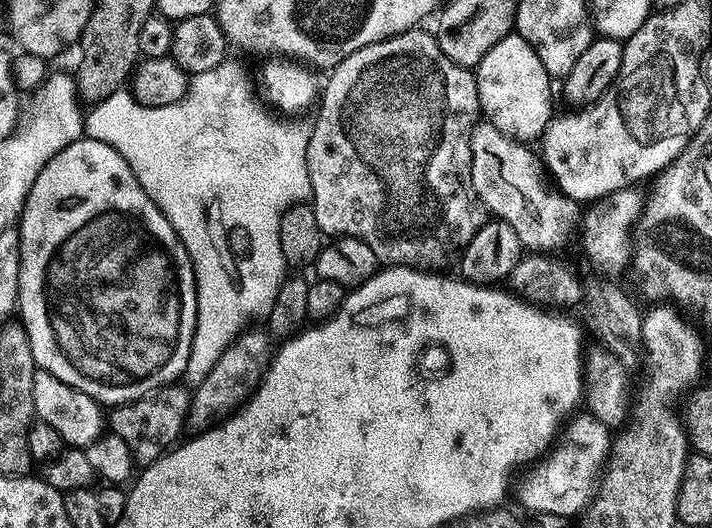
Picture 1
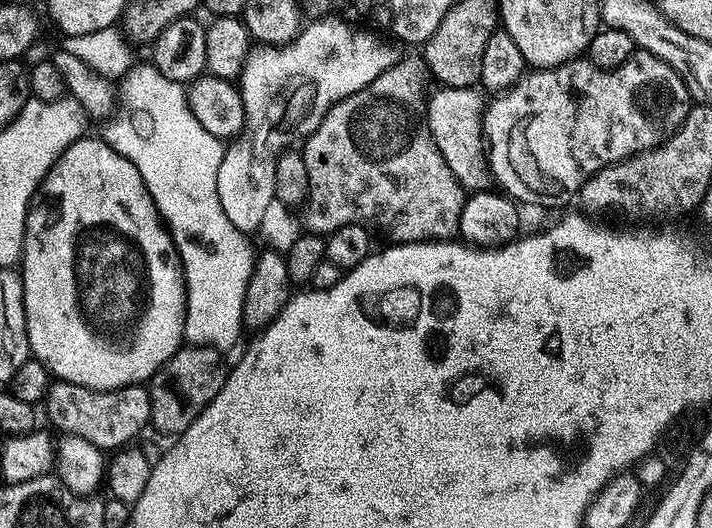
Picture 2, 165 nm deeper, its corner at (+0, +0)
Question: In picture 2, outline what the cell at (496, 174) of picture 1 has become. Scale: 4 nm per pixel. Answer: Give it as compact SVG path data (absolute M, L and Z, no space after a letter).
M440 86L437 89L428 103L428 125L431 126L432 137L442 158L446 158L446 166L450 166L456 181L469 193L491 189L494 181L492 169L488 167L484 134L486 100L476 93L475 87L446 88Z

